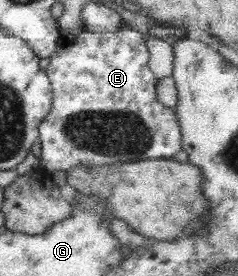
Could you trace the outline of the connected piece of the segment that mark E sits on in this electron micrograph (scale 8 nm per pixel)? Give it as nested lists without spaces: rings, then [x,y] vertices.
[[[128,23],[116,32],[92,32],[85,30],[80,34],[62,36],[58,40],[58,50],[50,57],[50,63],[46,67],[47,75],[50,76],[54,88],[54,105],[50,115],[40,125],[40,166],[52,174],[53,171],[61,170],[68,173],[71,169],[80,165],[87,167],[103,167],[105,165],[118,165],[119,163],[137,163],[146,159],[171,159],[183,150],[182,128],[179,126],[175,109],[168,109],[159,102],[158,83],[159,77],[151,71],[154,56],[150,53],[147,41],[149,37],[143,32],[131,28]]]

